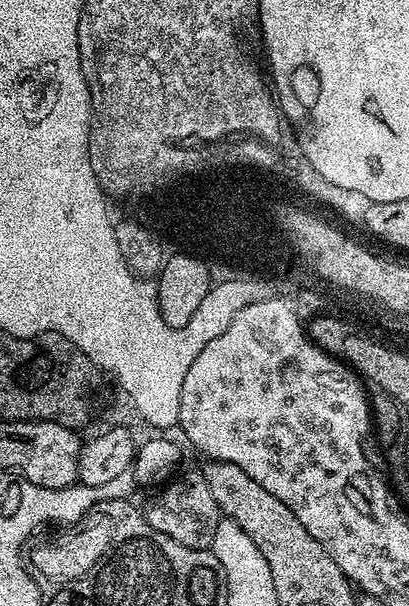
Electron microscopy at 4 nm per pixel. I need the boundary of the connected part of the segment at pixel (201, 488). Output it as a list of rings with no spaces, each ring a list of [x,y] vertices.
[[[177,475],[152,495],[156,494],[149,498],[148,505],[143,505],[143,523],[174,538],[174,542],[182,542],[182,546],[211,549],[214,530],[218,530],[222,513],[218,502],[214,502],[214,494],[210,494],[210,486],[206,486],[203,475]]]

